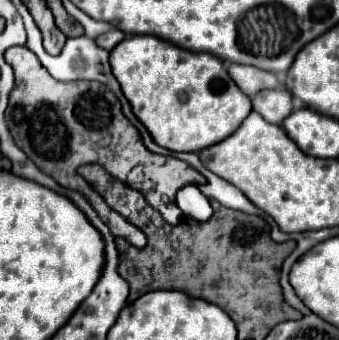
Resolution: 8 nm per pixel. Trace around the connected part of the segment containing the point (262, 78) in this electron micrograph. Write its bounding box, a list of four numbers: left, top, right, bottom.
[228,63,278,97]

